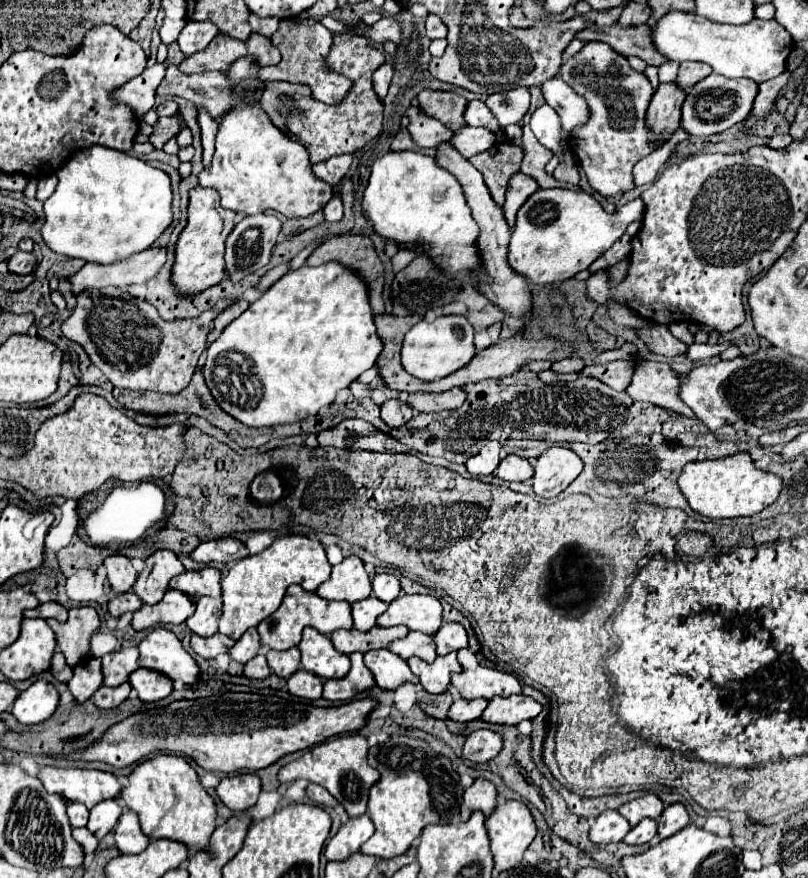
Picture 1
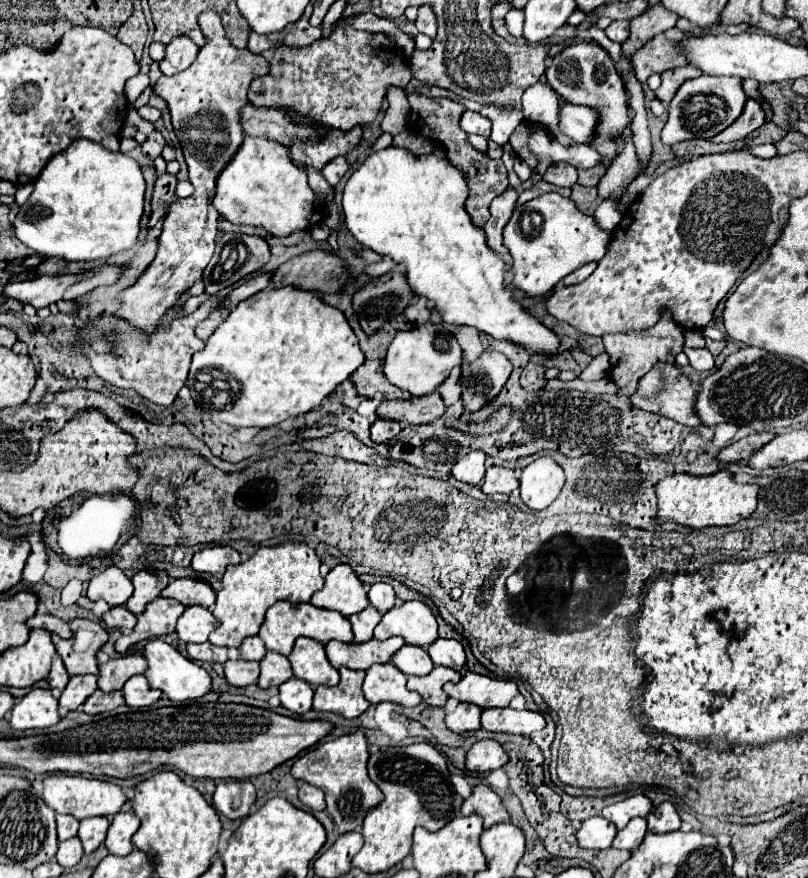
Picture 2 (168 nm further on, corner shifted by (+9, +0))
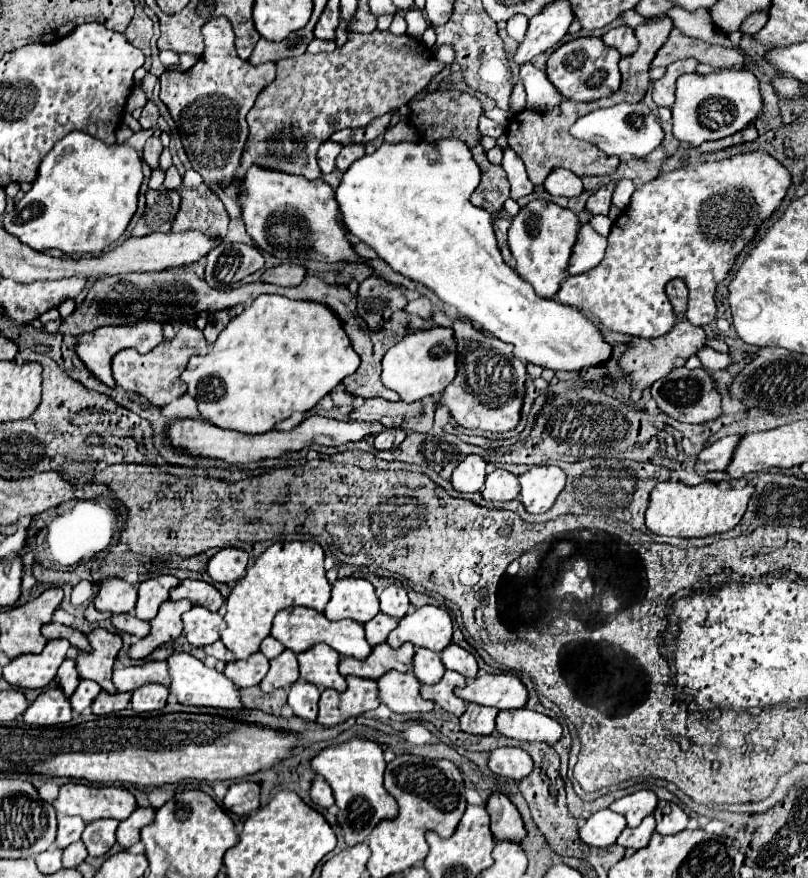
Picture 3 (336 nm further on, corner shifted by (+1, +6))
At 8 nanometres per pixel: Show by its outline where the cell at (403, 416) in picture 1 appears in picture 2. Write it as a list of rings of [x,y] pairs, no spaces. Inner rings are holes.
[[[377,418],[373,424],[371,424],[371,438],[375,442],[387,442],[391,440],[393,436],[397,436],[401,432],[403,424],[397,422],[397,420],[385,420],[385,418]]]

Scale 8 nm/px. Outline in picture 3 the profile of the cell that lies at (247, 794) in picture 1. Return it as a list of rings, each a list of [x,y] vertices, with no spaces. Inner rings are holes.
[[[237,782],[225,796],[225,808],[237,816],[247,816],[259,808],[259,784]]]

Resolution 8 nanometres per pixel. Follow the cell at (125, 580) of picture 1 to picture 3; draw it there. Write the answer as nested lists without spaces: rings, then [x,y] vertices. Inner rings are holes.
[[[109,578],[101,582],[101,590],[95,598],[95,608],[99,612],[111,612],[111,614],[125,614],[135,608],[137,602],[137,588],[127,584],[121,578]]]

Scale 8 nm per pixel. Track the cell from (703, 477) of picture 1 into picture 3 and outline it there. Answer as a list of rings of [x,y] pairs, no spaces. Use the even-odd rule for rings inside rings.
[[[657,482],[649,494],[649,508],[645,512],[645,524],[653,534],[679,536],[679,538],[705,538],[711,534],[721,534],[739,524],[747,510],[747,502],[753,494],[753,486],[745,488],[721,488],[713,482],[703,482],[697,486],[685,486],[681,482]]]

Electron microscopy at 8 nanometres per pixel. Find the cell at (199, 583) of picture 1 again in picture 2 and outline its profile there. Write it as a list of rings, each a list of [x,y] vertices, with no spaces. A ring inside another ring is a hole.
[[[173,578],[161,592],[165,598],[175,598],[183,606],[211,606],[215,602],[215,590],[211,584],[197,578]]]

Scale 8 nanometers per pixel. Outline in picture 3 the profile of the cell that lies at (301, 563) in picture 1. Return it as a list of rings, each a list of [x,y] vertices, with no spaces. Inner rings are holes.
[[[275,542],[271,544],[241,582],[235,584],[227,598],[227,628],[221,634],[221,642],[235,654],[237,660],[247,660],[251,654],[259,652],[263,638],[271,632],[271,622],[277,612],[291,606],[305,606],[323,612],[331,598],[331,586],[325,578],[323,568],[323,548],[313,542]]]

